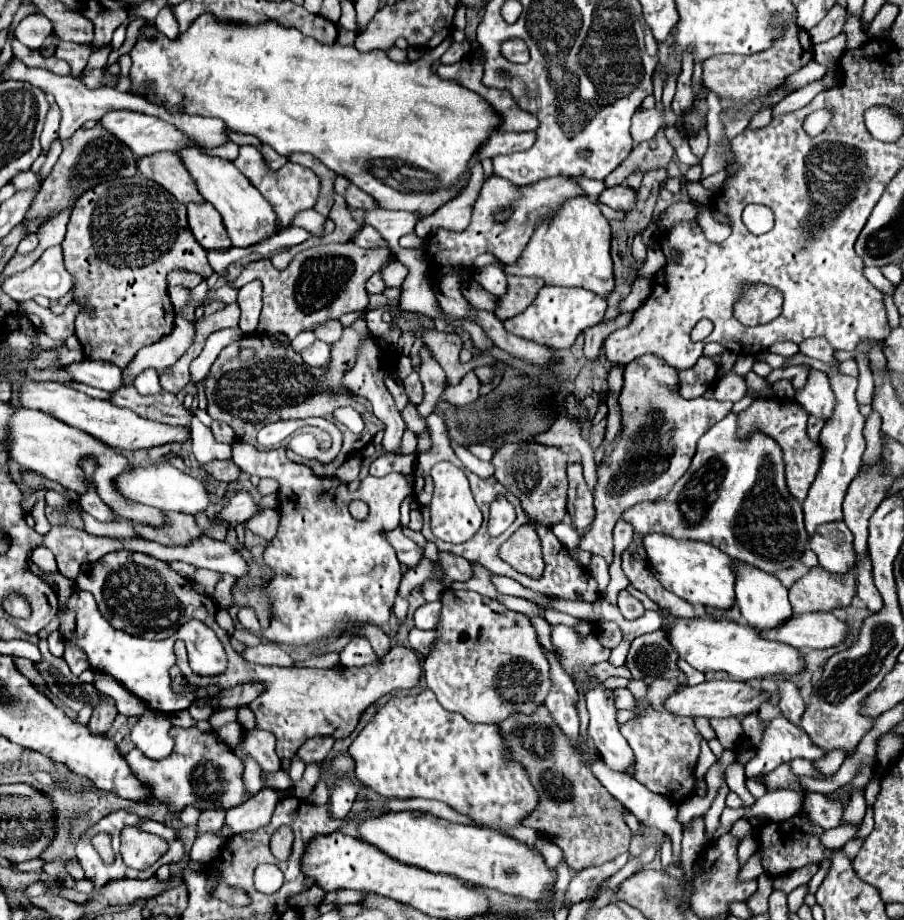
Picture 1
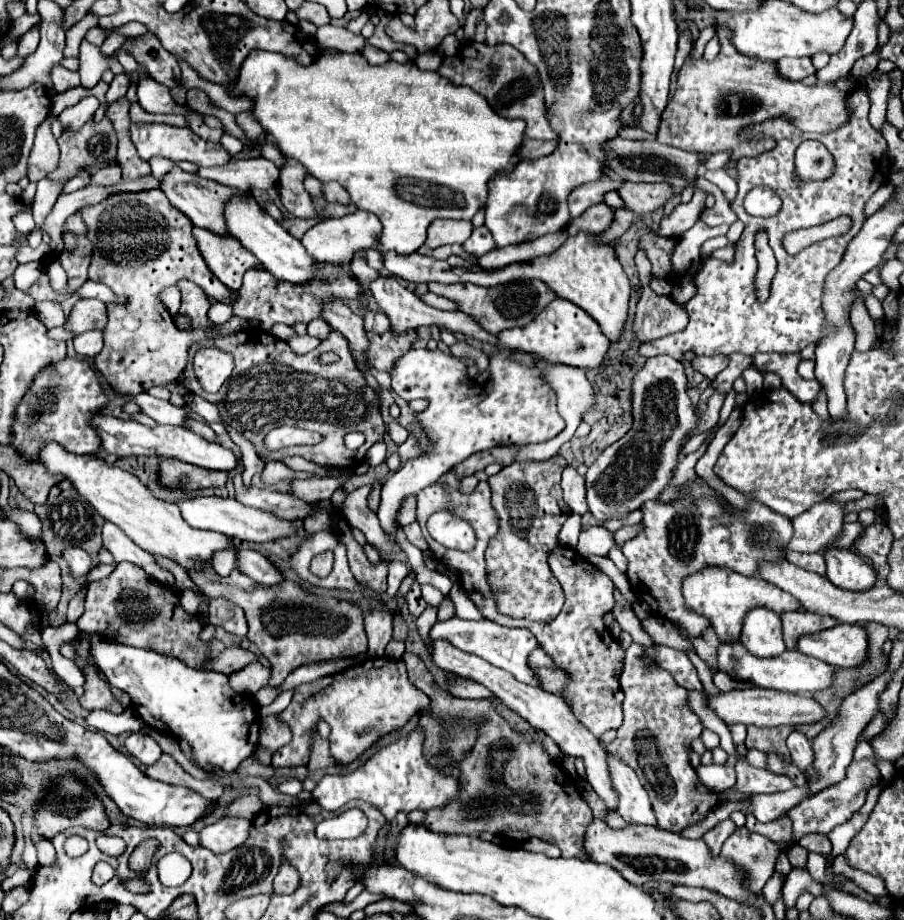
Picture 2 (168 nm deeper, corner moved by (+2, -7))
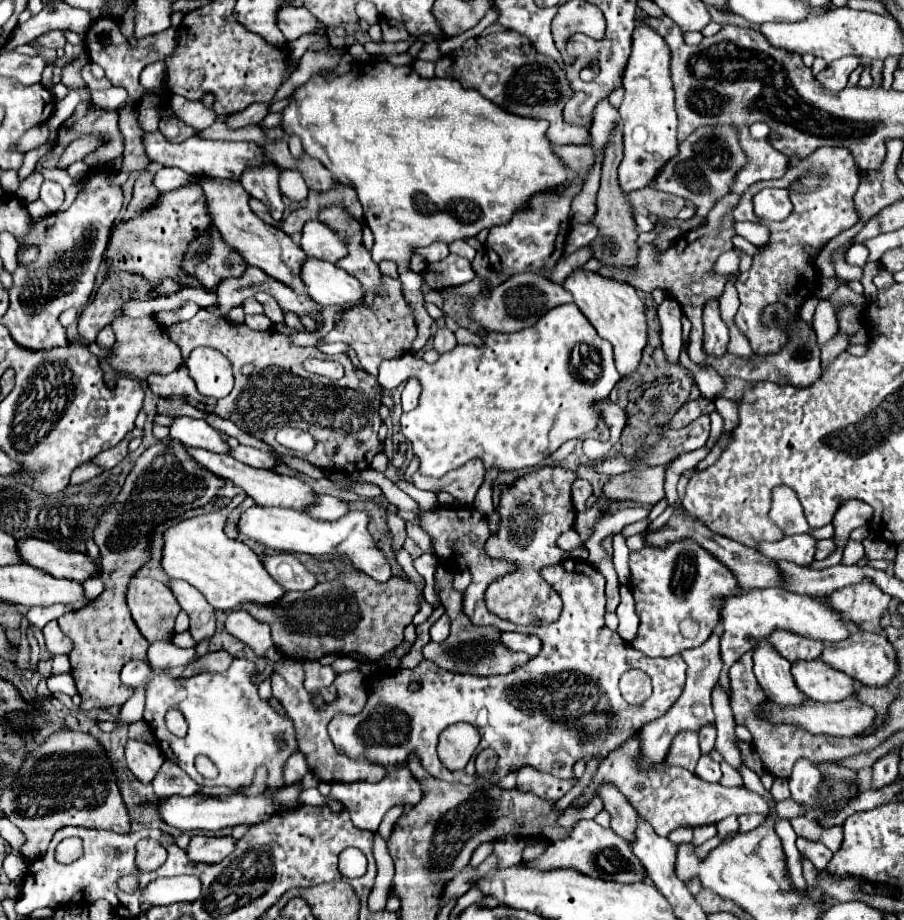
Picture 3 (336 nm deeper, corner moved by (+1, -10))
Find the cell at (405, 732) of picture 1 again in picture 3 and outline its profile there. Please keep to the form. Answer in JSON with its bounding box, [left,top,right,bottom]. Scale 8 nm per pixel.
[330,766,422,832]

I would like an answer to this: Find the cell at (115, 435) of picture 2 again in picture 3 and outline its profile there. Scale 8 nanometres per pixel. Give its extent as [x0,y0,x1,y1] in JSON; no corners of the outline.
[186,446,316,510]

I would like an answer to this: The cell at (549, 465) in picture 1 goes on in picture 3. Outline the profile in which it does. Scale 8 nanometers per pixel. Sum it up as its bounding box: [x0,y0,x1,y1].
[484,466,576,626]

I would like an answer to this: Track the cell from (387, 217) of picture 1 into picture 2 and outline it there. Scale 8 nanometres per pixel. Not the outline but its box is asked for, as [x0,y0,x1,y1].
[301,211,381,267]

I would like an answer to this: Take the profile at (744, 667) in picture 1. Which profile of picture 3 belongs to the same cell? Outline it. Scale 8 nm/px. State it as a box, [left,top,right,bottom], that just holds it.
[792,660,854,702]

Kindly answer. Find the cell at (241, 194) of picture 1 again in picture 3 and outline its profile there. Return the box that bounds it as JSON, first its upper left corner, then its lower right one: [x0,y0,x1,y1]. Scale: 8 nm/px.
[300,256,364,304]

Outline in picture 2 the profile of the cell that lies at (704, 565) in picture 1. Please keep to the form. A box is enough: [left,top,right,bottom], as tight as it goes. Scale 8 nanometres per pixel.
[683,567,803,643]

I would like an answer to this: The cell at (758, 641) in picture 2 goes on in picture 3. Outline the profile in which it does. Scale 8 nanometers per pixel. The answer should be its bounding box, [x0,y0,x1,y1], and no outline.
[752,638,806,704]

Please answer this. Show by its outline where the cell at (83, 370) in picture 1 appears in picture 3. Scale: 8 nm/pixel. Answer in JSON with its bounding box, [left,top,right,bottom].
[170,416,230,454]

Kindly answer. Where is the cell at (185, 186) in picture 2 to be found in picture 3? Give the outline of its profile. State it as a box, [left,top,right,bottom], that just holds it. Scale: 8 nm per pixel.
[202,178,306,294]

